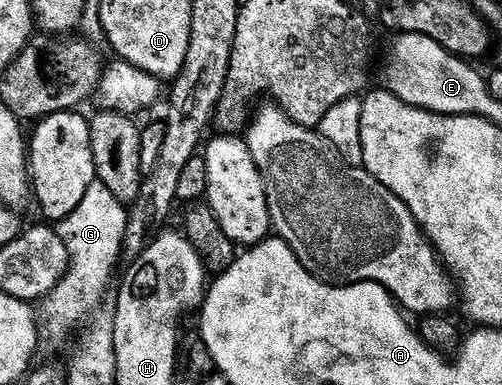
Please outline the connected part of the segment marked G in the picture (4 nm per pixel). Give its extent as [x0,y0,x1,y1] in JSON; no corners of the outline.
[44,179,128,333]

